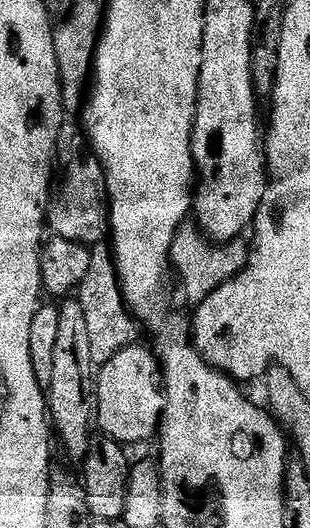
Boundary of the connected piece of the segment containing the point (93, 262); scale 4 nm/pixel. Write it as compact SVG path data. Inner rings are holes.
M107 243L91 245L90 270L86 270L86 278L79 286L78 299L90 326L90 354L93 365L104 364L118 350L137 339L138 324L126 311L120 280L116 277L116 261Z

